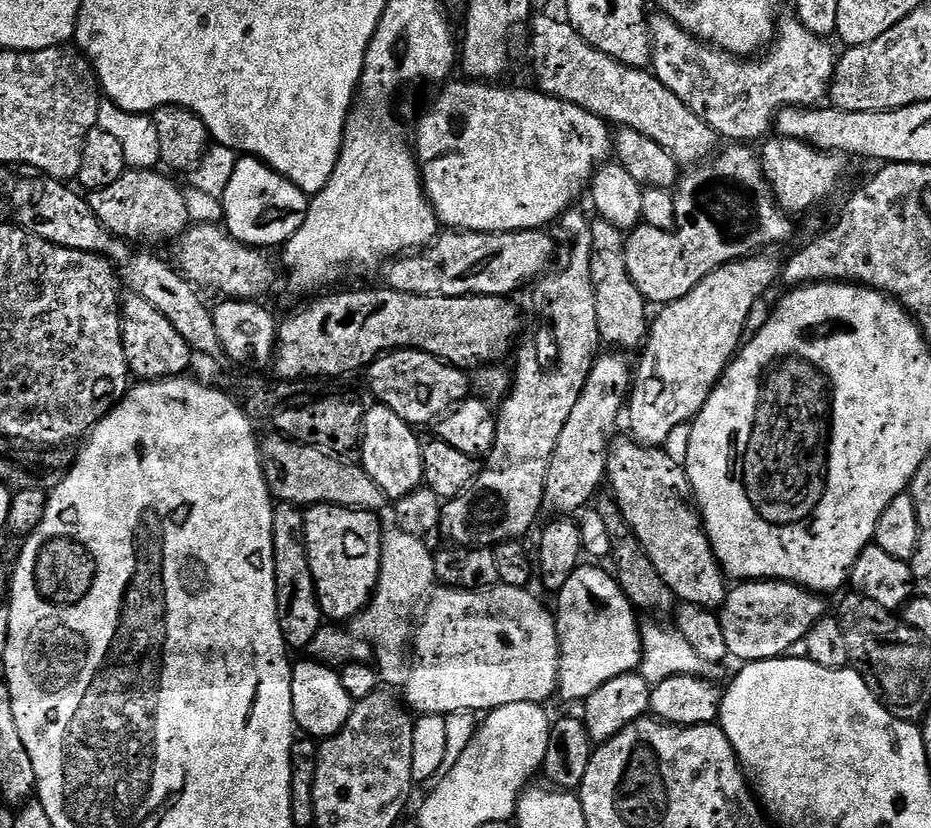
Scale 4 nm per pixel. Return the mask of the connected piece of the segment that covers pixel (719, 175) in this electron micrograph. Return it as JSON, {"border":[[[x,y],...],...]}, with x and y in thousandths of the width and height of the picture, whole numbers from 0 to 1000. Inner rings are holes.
{"border":[[[782,176],[782,180],[770,182],[769,187],[757,193],[755,198],[744,202],[743,208],[731,216],[728,226],[725,228],[726,238],[726,258],[733,263],[733,269],[723,275],[720,280],[709,280],[705,275],[699,275],[694,269],[689,269],[686,275],[678,277],[673,281],[670,296],[672,297],[672,319],[677,326],[677,336],[681,336],[681,345],[685,345],[687,354],[692,356],[693,362],[700,370],[712,370],[724,365],[728,360],[737,360],[737,355],[741,355],[745,350],[745,345],[750,345],[750,341],[754,341],[754,336],[758,336],[767,326],[771,326],[776,321],[788,318],[789,314],[802,314],[809,307],[820,306],[825,302],[828,295],[838,295],[841,290],[846,290],[851,285],[851,271],[847,257],[838,250],[838,245],[834,243],[834,237],[829,233],[829,226],[825,223],[825,216],[821,209],[821,200],[815,187],[812,188],[807,184],[803,176]]]}

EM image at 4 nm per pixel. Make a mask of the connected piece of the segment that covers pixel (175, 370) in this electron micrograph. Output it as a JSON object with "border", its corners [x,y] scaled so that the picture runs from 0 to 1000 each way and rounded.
{"border":[[[145,355],[139,356],[131,367],[131,395],[133,397],[133,426],[137,434],[137,447],[143,455],[151,460],[179,459],[183,454],[197,454],[203,447],[202,438],[208,434],[208,426],[200,408],[183,394],[183,388],[157,360]]]}

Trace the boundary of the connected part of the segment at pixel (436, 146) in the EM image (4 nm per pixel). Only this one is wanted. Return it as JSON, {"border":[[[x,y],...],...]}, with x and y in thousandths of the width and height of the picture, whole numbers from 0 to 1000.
{"border":[[[481,99],[472,107],[473,112],[468,116],[468,122],[456,133],[451,140],[451,146],[447,150],[447,174],[445,169],[445,182],[447,186],[448,194],[451,199],[451,215],[455,219],[455,233],[460,237],[460,243],[463,244],[464,251],[468,255],[468,263],[473,267],[474,272],[481,278],[493,278],[495,280],[574,280],[577,278],[588,277],[588,271],[596,272],[600,267],[602,262],[607,256],[611,255],[615,250],[614,246],[623,237],[623,231],[631,228],[636,221],[636,214],[649,202],[650,198],[654,197],[660,188],[660,159],[655,153],[653,146],[646,143],[646,140],[639,140],[634,133],[625,133],[625,128],[617,128],[612,123],[604,123],[599,118],[594,116],[588,116],[585,111],[579,109],[573,109],[570,111],[567,106],[536,106],[538,103],[533,99],[497,99],[498,101],[485,101]]]}

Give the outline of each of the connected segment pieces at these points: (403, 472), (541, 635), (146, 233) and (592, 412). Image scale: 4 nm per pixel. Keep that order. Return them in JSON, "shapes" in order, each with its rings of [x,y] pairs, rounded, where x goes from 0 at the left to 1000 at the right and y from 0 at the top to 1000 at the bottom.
{"shapes":[[[[407,486],[401,487],[401,489],[401,493],[396,492],[391,500],[389,523],[391,556],[389,554],[389,563],[395,569],[397,577],[402,577],[402,582],[406,582],[406,587],[412,594],[414,600],[431,601],[441,597],[443,593],[455,585],[455,559],[451,542],[453,531],[452,528],[447,528],[448,518],[432,505],[427,505],[427,500],[423,500],[423,495],[419,495],[414,488]]],[[[540,708],[513,715],[469,709],[445,763],[438,822],[432,832],[437,854],[451,865],[479,867],[489,860],[523,862],[531,855],[548,853],[552,848],[583,851],[584,845],[596,842],[602,814],[602,769],[597,766],[594,740],[588,739],[569,716],[567,710]]],[[[139,205],[114,229],[105,229],[93,238],[112,274],[139,292],[146,290],[185,290],[198,284],[204,274],[200,254],[199,228],[175,213],[172,205]]],[[[641,429],[636,436],[636,446],[629,457],[629,466],[608,505],[604,524],[599,524],[599,539],[595,539],[595,553],[586,572],[584,614],[598,624],[613,624],[622,614],[637,607],[638,600],[646,593],[653,574],[653,543],[658,530],[657,521],[662,517],[662,506],[667,506],[677,478],[681,458],[677,440],[669,435],[669,429]]]]}

